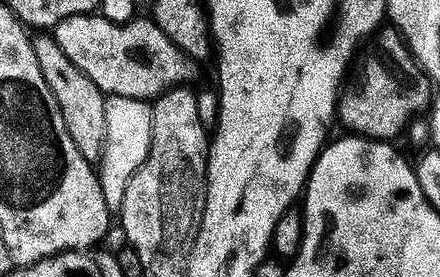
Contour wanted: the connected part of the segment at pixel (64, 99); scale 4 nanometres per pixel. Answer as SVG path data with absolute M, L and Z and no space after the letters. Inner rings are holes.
M53 35L38 37L41 38L33 41L35 59L39 59L43 79L47 79L47 87L51 87L51 95L55 95L55 103L59 103L67 131L70 132L71 139L74 139L83 157L90 163L98 162L105 147L107 96L83 71L69 61Z

